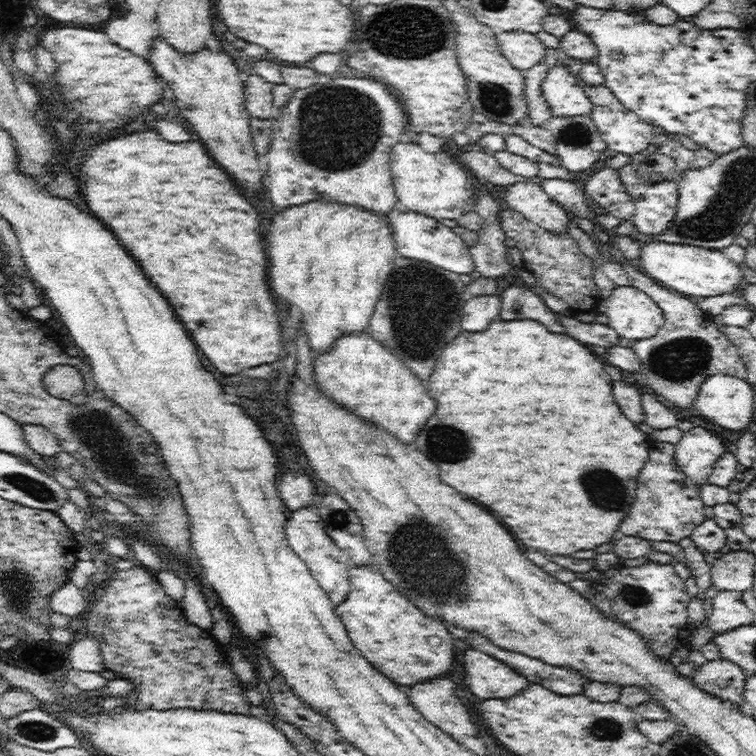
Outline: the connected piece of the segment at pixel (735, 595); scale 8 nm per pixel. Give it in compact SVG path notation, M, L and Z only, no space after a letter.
M730 589L712 592L708 600L707 624L714 635L755 622L752 611L742 598L742 592L733 592Z

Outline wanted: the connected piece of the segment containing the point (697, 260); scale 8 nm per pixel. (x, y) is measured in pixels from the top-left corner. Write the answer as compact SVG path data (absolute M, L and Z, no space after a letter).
M644 238L638 258L637 263L648 276L683 295L708 298L708 296L734 292L744 282L744 273L738 267L739 263L726 258L726 255L718 249L670 244Z

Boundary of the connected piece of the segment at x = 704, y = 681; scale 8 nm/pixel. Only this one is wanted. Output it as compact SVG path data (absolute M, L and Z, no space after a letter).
M731 660L707 661L694 672L693 684L710 696L740 705L748 674Z

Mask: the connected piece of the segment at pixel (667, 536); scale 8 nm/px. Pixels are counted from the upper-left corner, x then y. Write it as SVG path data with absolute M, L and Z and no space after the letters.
M650 438L649 460L638 474L636 502L630 514L620 524L620 532L626 536L640 537L652 542L680 542L689 537L696 526L700 526L704 515L704 501L694 481L690 481L675 461L676 446Z

